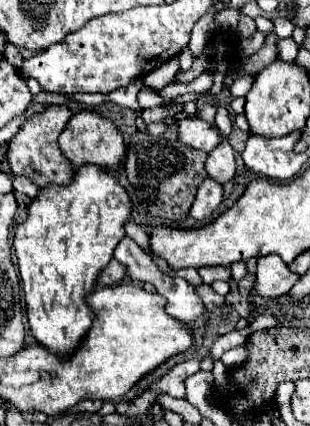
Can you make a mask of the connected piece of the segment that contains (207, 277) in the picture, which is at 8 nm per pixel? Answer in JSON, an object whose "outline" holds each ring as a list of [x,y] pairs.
{"outline":[[[207,266],[207,268],[199,268],[197,270],[203,284],[213,284],[215,280],[229,280],[231,272],[225,266]]]}

